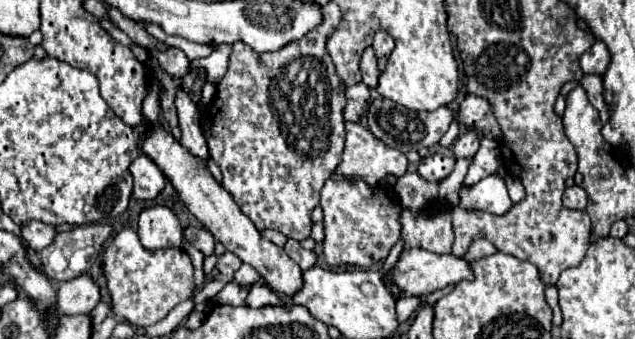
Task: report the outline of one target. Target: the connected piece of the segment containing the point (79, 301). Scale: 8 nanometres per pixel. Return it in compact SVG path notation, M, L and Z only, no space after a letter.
M90 273L60 283L58 311L64 315L90 313L100 301L100 287Z

